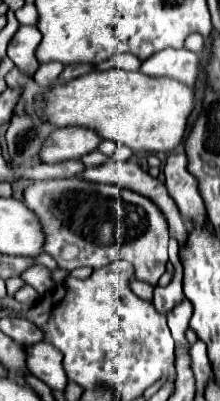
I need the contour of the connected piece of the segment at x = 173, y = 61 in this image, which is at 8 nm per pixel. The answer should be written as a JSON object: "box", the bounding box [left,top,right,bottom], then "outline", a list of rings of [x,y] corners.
{"box":[140,49,202,85],"outline":[[[162,49],[158,55],[142,61],[140,71],[150,77],[174,77],[188,85],[194,85],[202,69],[202,57],[190,49]]]}

